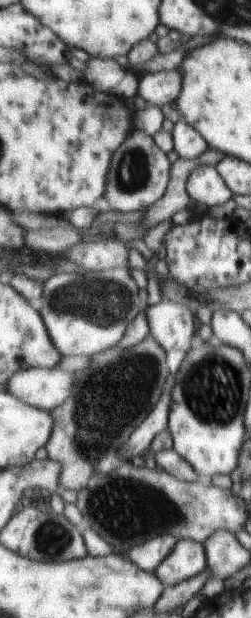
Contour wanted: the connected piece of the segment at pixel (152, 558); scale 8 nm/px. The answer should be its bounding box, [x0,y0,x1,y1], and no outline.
[128,534,177,573]

